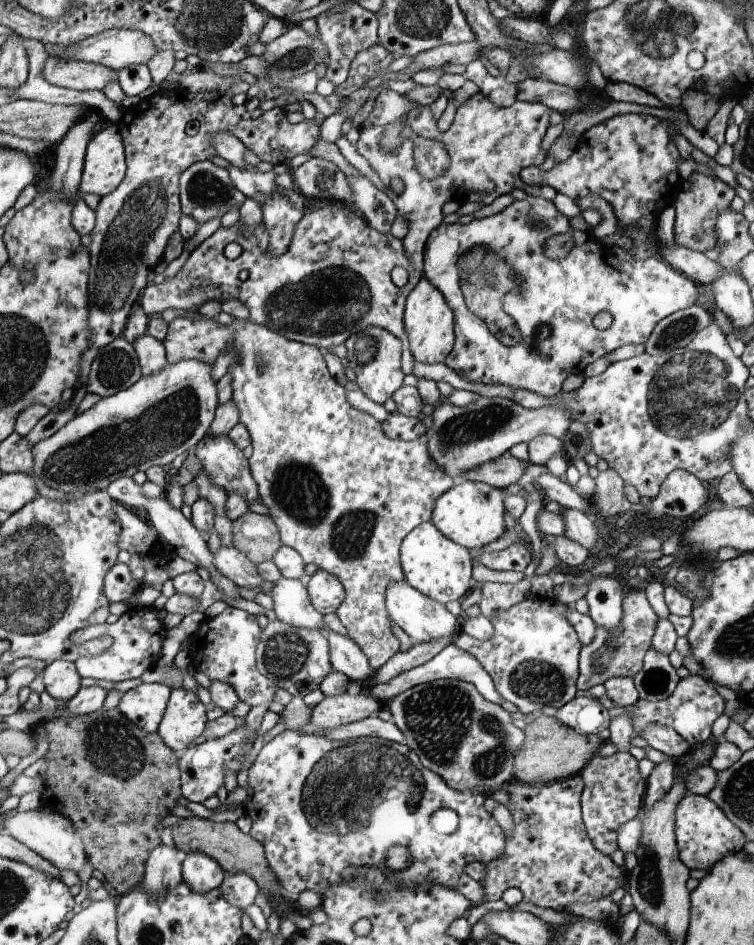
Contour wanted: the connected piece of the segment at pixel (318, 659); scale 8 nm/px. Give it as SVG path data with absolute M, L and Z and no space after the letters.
M280 619L270 620L266 628L261 630L260 642L256 647L256 666L258 672L271 680L278 689L287 690L293 697L305 697L310 692L318 690L324 678L332 671L330 643L325 634L316 632L316 630L296 628Z

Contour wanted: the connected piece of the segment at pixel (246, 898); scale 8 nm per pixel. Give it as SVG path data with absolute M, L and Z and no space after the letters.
M228 874L219 889L229 902L245 910L255 902L261 888L247 874Z

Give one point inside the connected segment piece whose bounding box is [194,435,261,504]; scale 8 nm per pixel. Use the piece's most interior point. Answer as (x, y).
(222, 460)

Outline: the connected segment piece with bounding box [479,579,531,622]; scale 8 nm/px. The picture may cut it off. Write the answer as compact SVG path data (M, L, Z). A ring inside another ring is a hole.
M523 579L517 583L489 583L482 585L482 602L479 610L490 622L496 612L504 612L512 606L516 606L528 597L531 583L528 579Z

